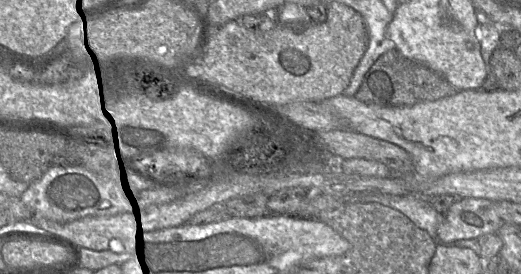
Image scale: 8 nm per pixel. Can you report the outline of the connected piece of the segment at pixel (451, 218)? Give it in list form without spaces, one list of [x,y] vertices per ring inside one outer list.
[[[462,198],[453,204],[444,216],[437,234],[437,242],[443,244],[452,244],[463,239],[478,239],[485,234],[497,233],[504,224],[496,212],[496,203],[484,198]]]

